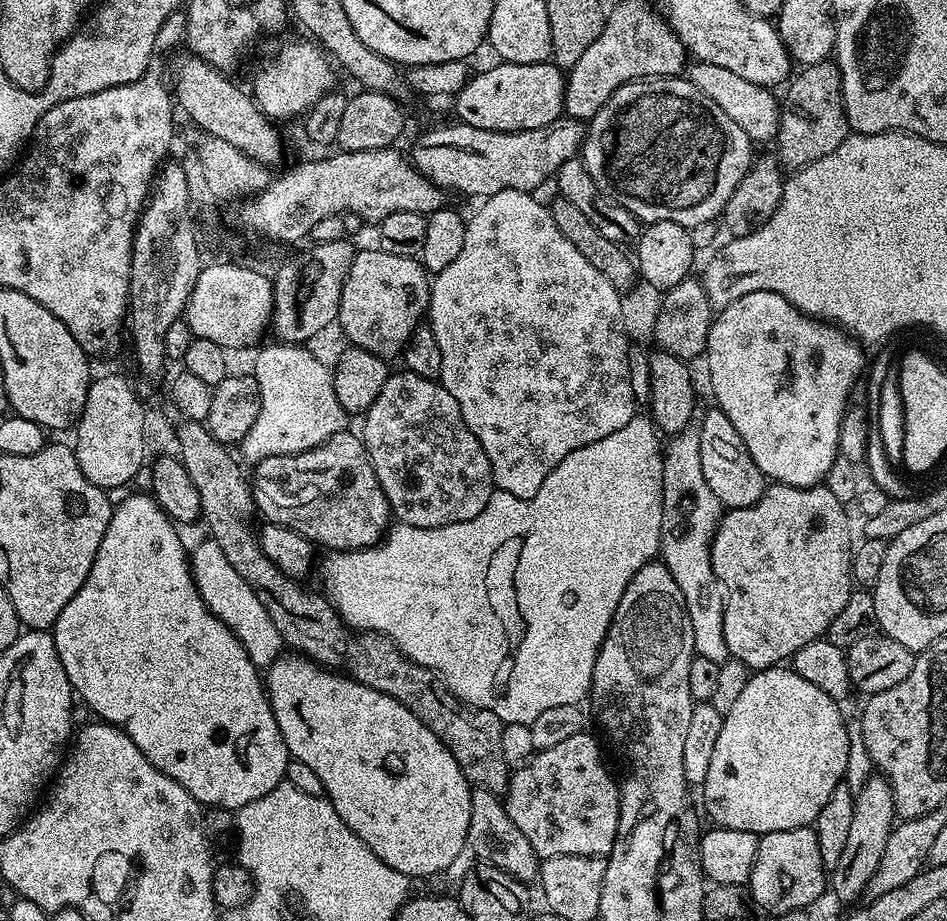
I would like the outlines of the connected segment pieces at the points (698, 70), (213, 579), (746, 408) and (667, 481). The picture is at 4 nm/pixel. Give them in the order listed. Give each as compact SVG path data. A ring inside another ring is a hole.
M699 62L687 65L686 78L695 88L702 90L702 94L706 94L706 98L710 98L710 102L715 102L737 126L742 126L742 130L746 130L746 134L753 142L775 141L780 129L782 104L773 89L763 88L754 82L746 82L746 78L738 78L738 74L725 70L723 66Z
M204 538L196 549L191 549L190 563L198 594L202 594L202 602L206 602L209 610L235 634L238 642L242 642L257 668L267 669L268 665L278 659L282 651L274 622L268 620L266 606L260 604L259 598L252 595L252 590L242 578L242 574L238 574L234 566L226 562L226 554L222 554L220 547L211 538Z
M758 290L754 294L742 294L742 298L738 298L734 302L730 302L726 307L719 309L715 313L712 325L708 327L708 347L706 349L706 361L708 360L708 380L712 383L712 396L715 407L722 410L722 414L726 414L726 418L730 418L730 422L734 422L734 430L738 430L738 434L742 434L742 442L746 442L746 450L750 450L750 458L754 458L754 466L758 466L758 470L762 470L762 474L772 482L777 484L785 484L786 486L798 486L799 488L817 487L827 477L830 466L838 459L838 430L842 426L842 418L844 412L850 407L848 395L852 392L852 387L856 384L856 379L861 379L862 373L866 368L866 356L864 360L865 349L853 337L849 336L842 328L837 328L834 324L825 324L823 320L816 320L813 316L808 316L804 312L799 312L790 302L786 302L786 298L782 298L782 294L774 294L766 290Z
M677 434L667 441L663 449L662 466L662 538L659 559L674 574L682 598L686 598L686 610L690 614L690 626L694 626L696 655L710 658L710 662L723 664L729 659L726 636L722 634L724 613L724 589L714 574L712 565L712 539L716 524L722 515L722 505L702 475L702 454L688 444L687 435Z

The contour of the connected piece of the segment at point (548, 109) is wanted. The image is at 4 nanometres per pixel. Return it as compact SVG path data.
M496 62L493 68L480 72L469 78L459 93L454 96L456 102L455 119L462 124L469 124L478 130L494 132L521 132L522 130L538 130L542 126L550 126L550 122L559 120L565 115L564 86L566 76L561 69L551 62L543 64L506 64Z

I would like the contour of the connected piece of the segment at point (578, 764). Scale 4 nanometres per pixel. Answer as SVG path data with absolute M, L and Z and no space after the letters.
M585 730L565 738L558 746L542 750L526 766L508 777L508 791L503 793L504 809L514 826L526 834L526 842L537 857L562 854L607 857L618 834L620 786L608 773L596 740Z

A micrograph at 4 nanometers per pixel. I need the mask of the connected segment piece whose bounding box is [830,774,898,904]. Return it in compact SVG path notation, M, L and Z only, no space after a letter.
M873 774L855 797L854 818L848 831L846 847L838 857L838 866L830 869L830 892L833 892L844 904L867 893L870 878L874 878L878 870L878 862L882 862L882 850L886 850L886 842L898 820L892 787L883 776Z

